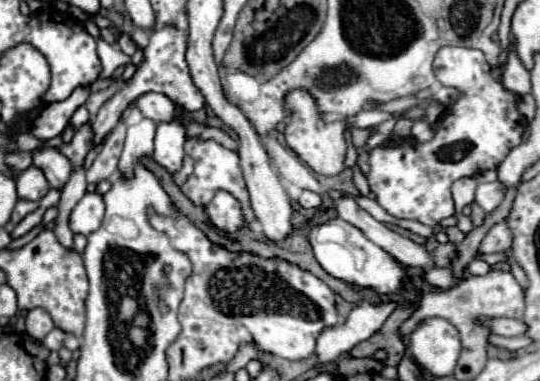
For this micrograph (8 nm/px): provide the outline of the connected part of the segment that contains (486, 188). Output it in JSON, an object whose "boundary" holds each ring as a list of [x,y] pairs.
{"boundary":[[[492,182],[492,184],[478,184],[476,188],[476,196],[474,196],[474,202],[480,204],[486,212],[492,212],[504,198],[504,190],[498,182]]]}

